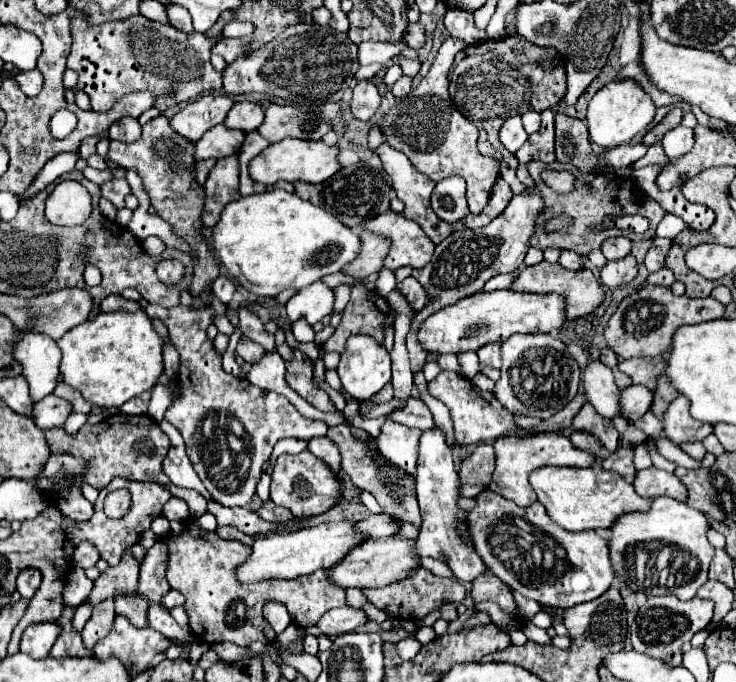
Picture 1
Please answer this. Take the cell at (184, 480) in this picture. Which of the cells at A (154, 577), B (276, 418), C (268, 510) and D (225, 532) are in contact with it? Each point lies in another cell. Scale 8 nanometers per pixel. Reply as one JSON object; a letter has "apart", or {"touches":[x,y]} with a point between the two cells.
{"A":"apart","B":{"touches":[190,461]},"C":"apart","D":"apart"}

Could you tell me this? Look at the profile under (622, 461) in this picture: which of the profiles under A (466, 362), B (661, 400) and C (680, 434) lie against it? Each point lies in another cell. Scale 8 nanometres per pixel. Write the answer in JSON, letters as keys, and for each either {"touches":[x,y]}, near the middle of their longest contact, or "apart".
{"A":"apart","B":"apart","C":"apart"}

